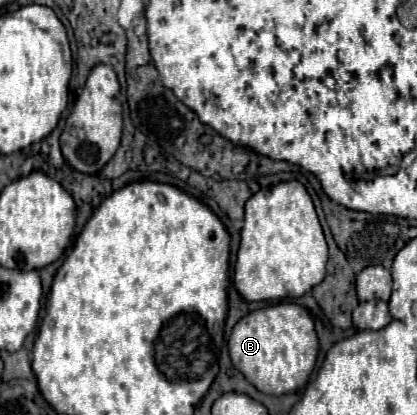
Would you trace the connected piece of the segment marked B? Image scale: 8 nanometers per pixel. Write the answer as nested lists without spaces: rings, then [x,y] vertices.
[[[276,303],[240,319],[228,339],[234,367],[262,393],[284,395],[302,389],[316,365],[318,337],[310,313],[296,303]]]

